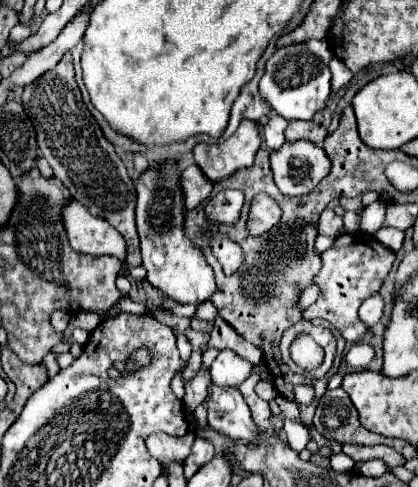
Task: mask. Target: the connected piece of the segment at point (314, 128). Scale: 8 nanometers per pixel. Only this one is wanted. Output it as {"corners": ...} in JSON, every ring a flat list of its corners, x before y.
{"corners":[[294,120,294,122,290,122,290,124,288,124,288,128,286,128,286,140,288,140,288,142,296,142,296,140,310,140,310,142,314,142,314,144,320,144,326,136,328,136,326,128,324,128,324,126,314,124,312,120,310,120,310,122]]}

